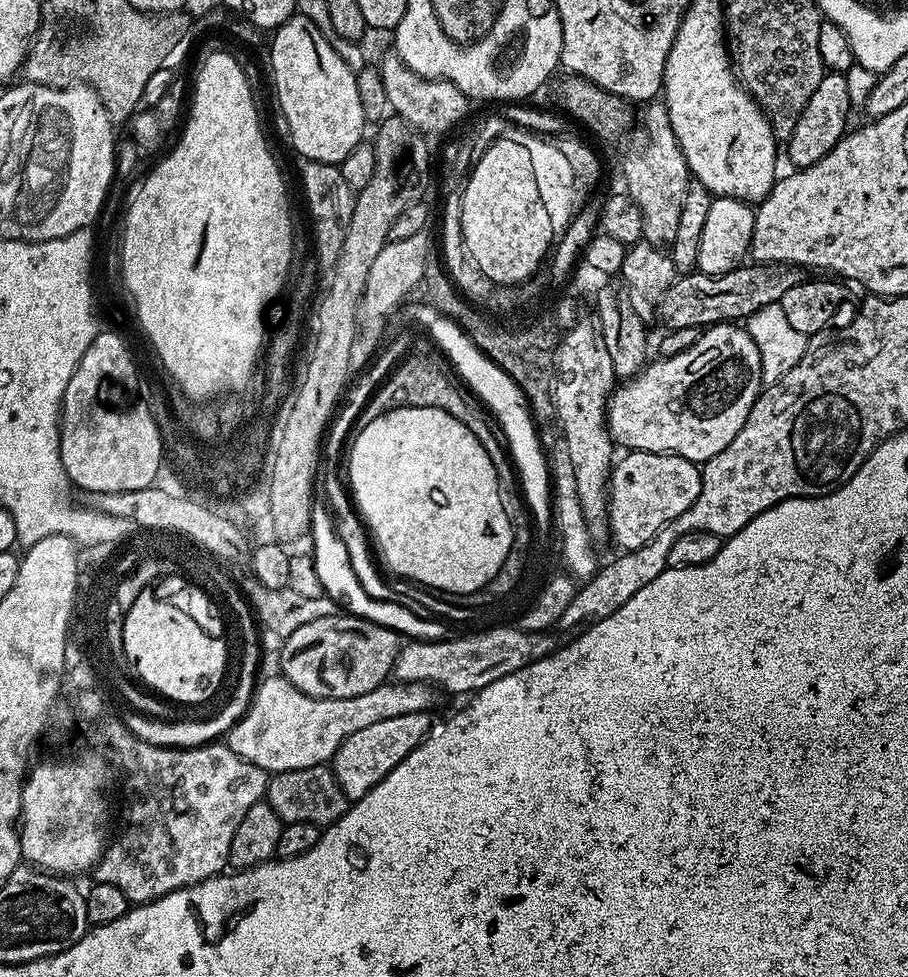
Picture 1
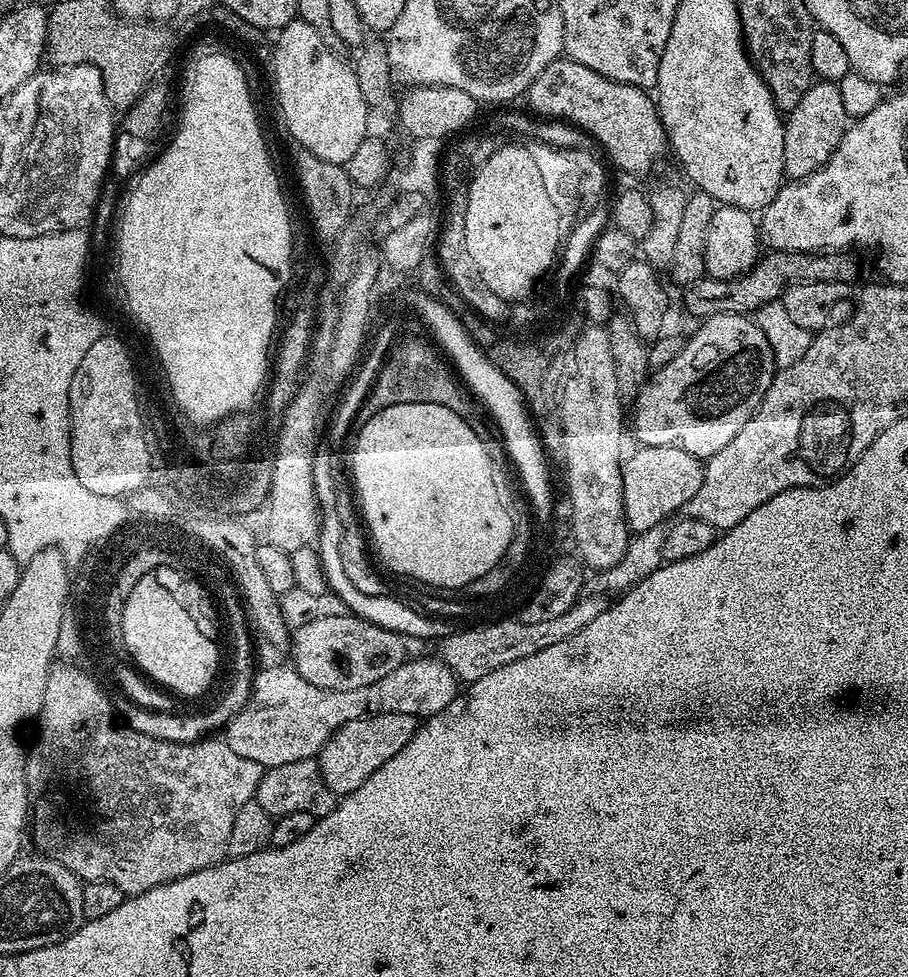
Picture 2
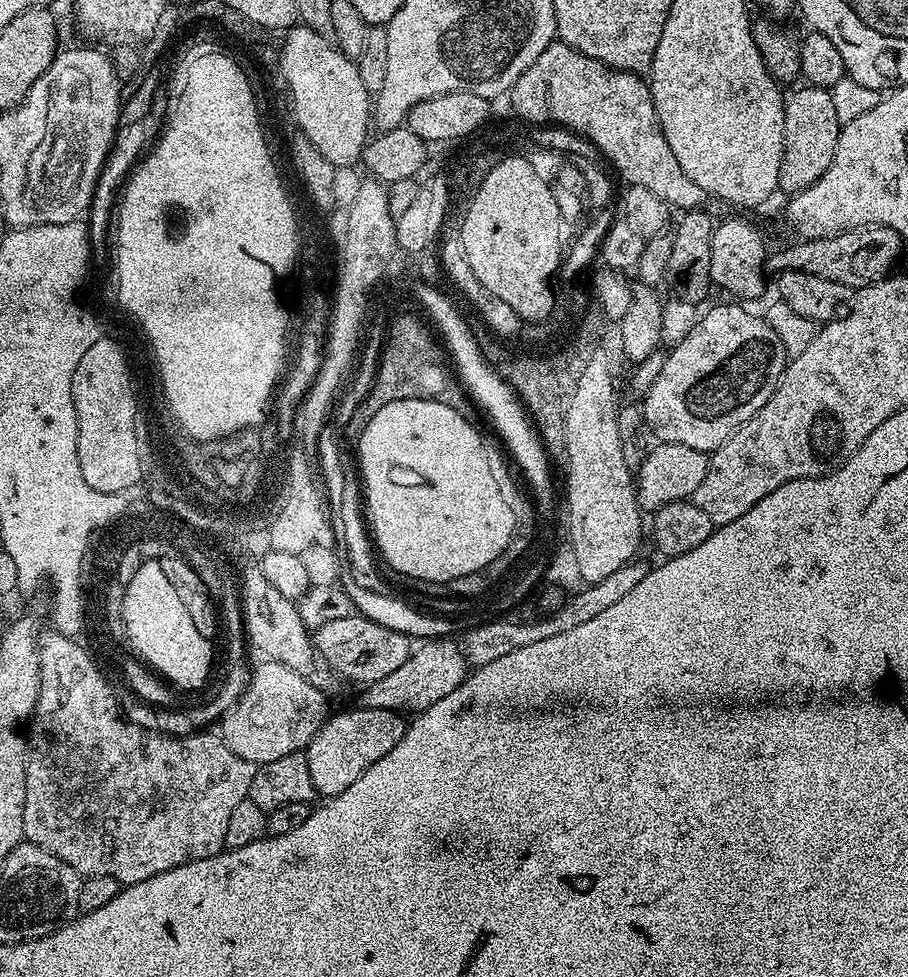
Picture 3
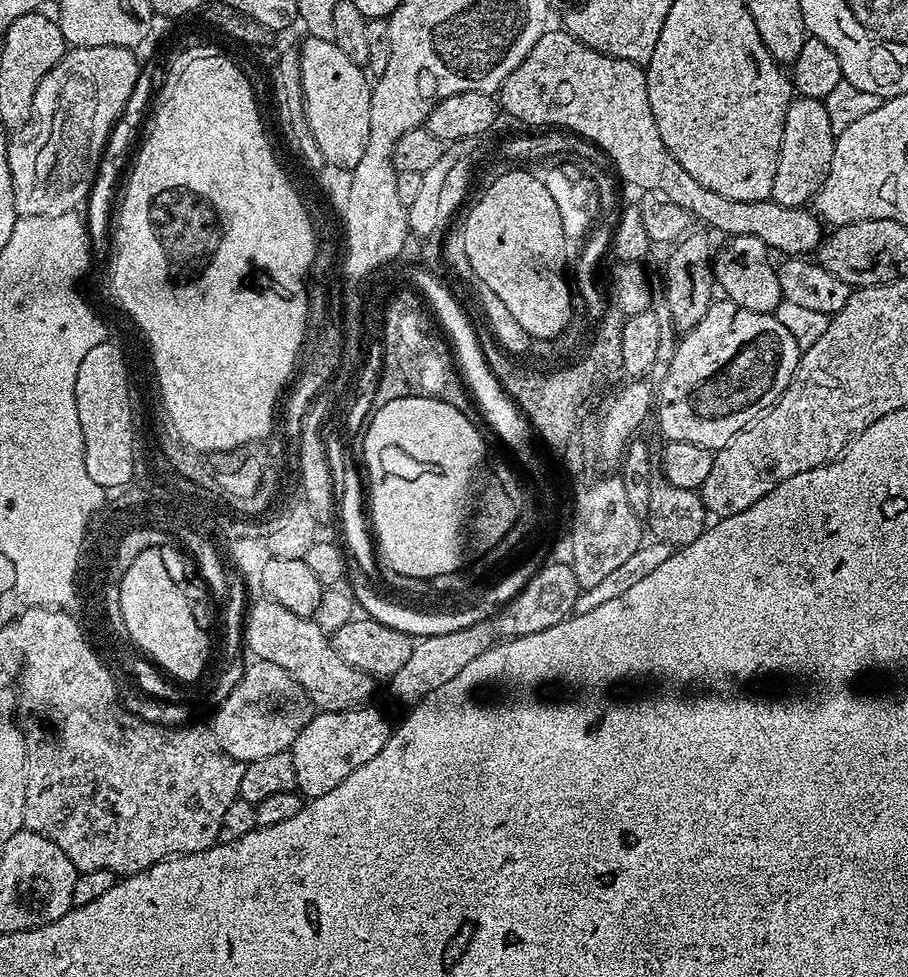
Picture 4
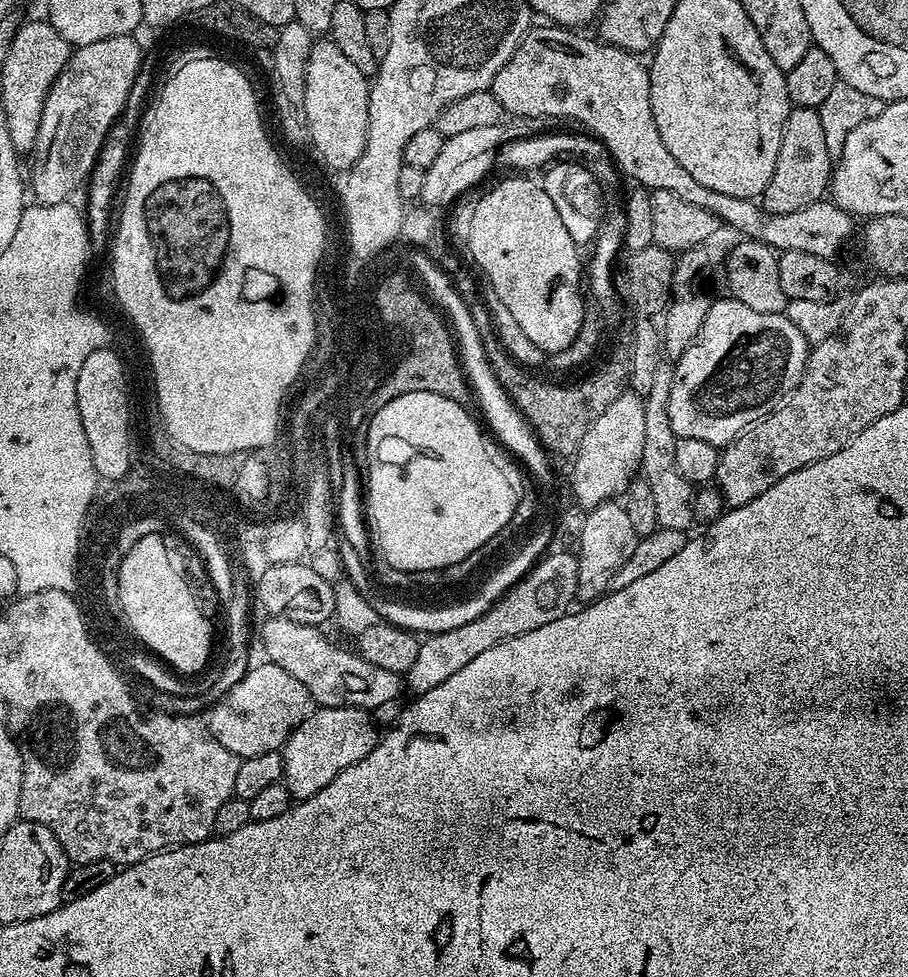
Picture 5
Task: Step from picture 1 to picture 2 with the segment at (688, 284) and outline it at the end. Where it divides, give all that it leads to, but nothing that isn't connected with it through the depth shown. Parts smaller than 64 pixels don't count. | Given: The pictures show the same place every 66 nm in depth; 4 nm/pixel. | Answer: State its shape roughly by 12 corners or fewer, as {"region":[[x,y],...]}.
{"region":[[761,255],[732,280],[687,285],[684,304],[707,318],[755,313],[798,282],[852,284],[855,255]]}

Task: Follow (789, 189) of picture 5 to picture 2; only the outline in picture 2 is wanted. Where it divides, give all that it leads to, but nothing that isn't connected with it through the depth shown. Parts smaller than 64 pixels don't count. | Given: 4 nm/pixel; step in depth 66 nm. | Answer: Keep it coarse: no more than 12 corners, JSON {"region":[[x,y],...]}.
{"region":[[814,82],[784,121],[795,182],[827,164],[848,117],[837,83]]}

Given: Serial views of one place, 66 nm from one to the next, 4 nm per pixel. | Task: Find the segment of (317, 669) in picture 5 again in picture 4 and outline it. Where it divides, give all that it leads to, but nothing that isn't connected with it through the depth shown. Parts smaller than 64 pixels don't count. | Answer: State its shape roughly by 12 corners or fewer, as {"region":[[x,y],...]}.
{"region":[[261,601],[243,629],[313,709],[351,712],[377,677],[350,666],[315,619]]}

